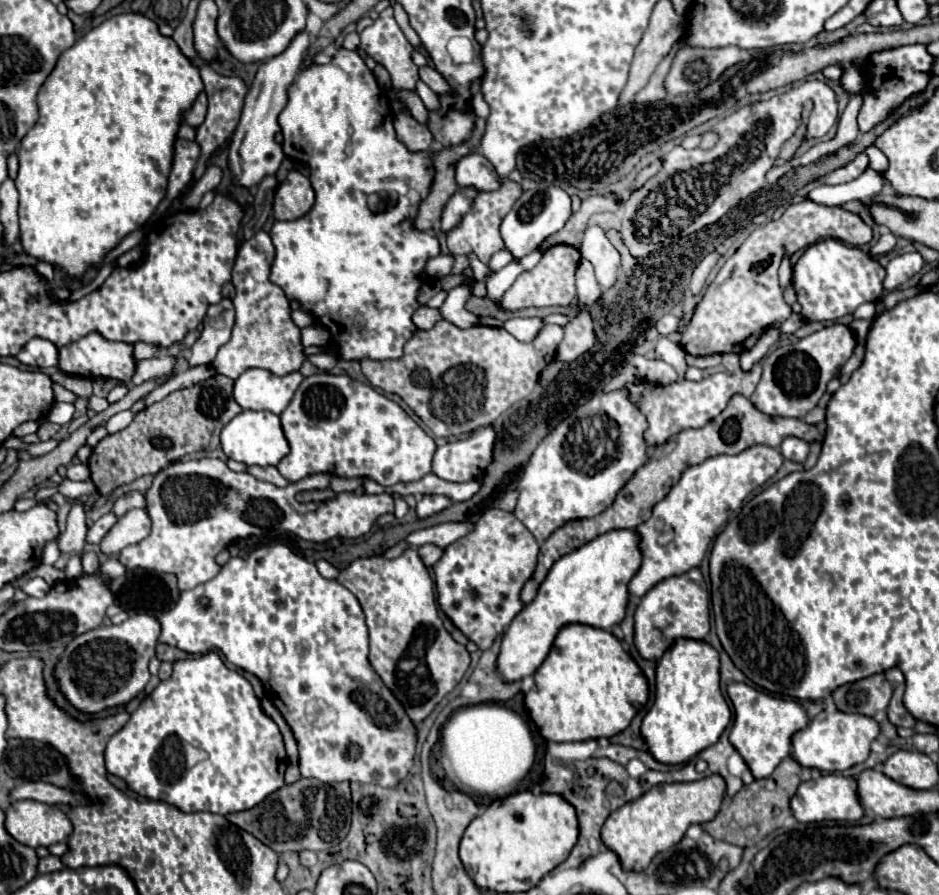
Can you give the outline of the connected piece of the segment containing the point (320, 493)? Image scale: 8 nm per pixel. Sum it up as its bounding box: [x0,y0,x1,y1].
[303,488,333,502]

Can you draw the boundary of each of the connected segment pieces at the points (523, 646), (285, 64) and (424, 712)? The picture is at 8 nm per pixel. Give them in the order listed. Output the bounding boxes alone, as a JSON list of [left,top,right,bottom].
[[497,530,641,680],[229,30,311,188],[337,548,469,724]]

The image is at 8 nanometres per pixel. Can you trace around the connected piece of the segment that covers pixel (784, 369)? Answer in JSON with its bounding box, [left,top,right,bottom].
[749,324,855,418]

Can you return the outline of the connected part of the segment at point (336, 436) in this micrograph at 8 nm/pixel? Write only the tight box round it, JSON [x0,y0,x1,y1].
[277,374,435,486]

